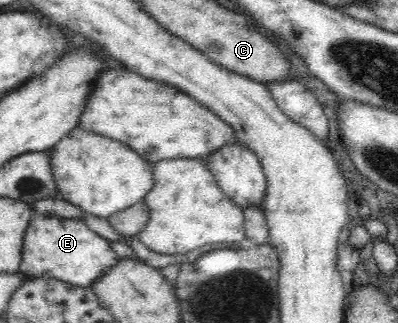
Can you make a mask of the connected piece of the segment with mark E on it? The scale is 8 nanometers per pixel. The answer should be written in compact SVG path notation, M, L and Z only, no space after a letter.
M35 214L24 228L18 272L25 277L52 277L66 284L90 287L102 272L119 260L108 241L92 232L80 219Z

